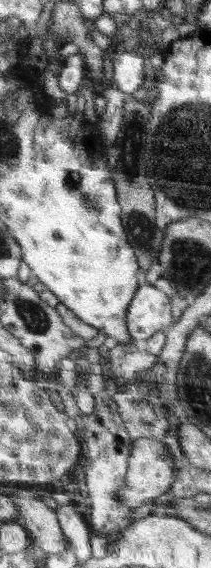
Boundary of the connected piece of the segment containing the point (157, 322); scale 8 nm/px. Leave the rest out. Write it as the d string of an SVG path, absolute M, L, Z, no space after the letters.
M144 284L144 289L135 294L136 301L132 301L132 309L127 309L127 328L134 340L148 339L172 323L168 297L160 289L152 287L152 284Z

